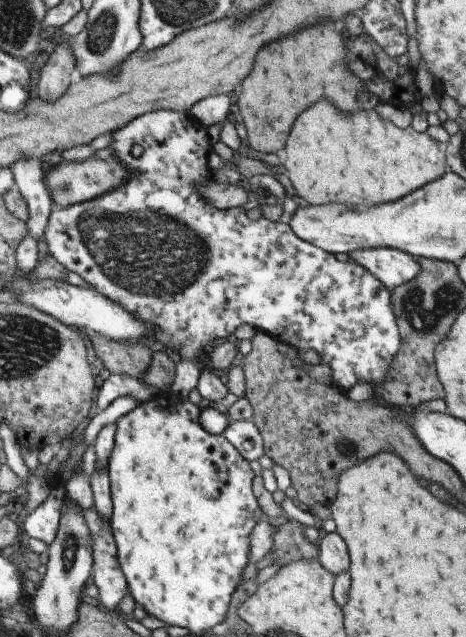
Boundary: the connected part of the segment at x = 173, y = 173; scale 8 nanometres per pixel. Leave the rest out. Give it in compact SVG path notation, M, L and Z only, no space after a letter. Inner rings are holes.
M172 110L151 111L132 118L126 125L112 132L108 146L113 154L114 161L127 168L127 176L115 188L109 189L89 200L70 204L58 211L49 213L46 229L43 231L44 243L47 245L48 255L52 256L67 271L73 271L88 285L92 285L95 291L108 298L110 301L121 305L128 313L135 314L142 322L149 322L154 329L151 331L155 347L164 348L166 351L176 351L180 360L175 364L175 376L170 385L172 395L181 399L187 397L188 392L195 387L199 378L198 357L208 353L213 339L222 339L233 333L234 329L242 323L251 325L256 331L264 332L272 336L276 341L292 346L299 353L305 349L314 349L321 357L321 363L330 367L332 383L338 384L344 390L350 389L357 381L372 381L374 394L372 399L379 400L378 395L383 383L383 377L387 372L388 364L395 356L399 348L400 336L396 327L395 317L391 304L389 290L378 281L371 273L354 262L337 261L332 254L318 249L315 245L301 240L294 235L287 223L273 222L266 218L251 221L246 218L245 209L242 206L219 210L212 207L199 193L199 188L212 181L213 171L207 164L207 155L212 148L208 133L189 113ZM140 145L143 153L139 157L130 154L130 147Z

